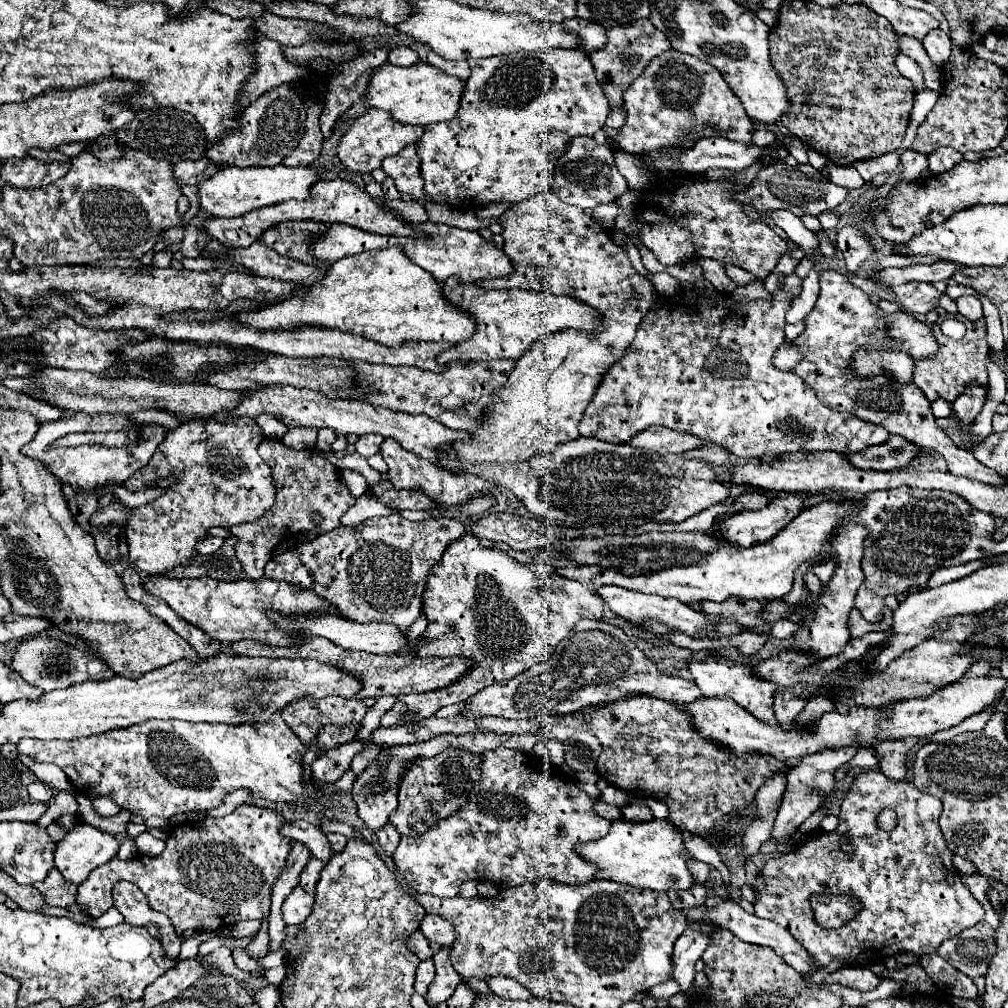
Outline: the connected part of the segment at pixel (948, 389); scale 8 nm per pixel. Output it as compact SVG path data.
M948 314L948 316L964 322L966 328L968 328L964 338L952 340L952 338L944 336L942 330L940 330L940 324L943 322L944 317L939 316L938 320L932 325L934 336L936 336L936 340L940 344L938 356L932 362L916 362L918 366L914 364L914 384L926 394L926 398L930 402L936 400L936 398L946 398L948 402L954 402L972 384L988 388L988 368L986 368L986 364L988 364L990 352L988 352L988 344L986 344L985 340L986 320L980 318L978 322L970 322L968 318L962 318L961 314Z

